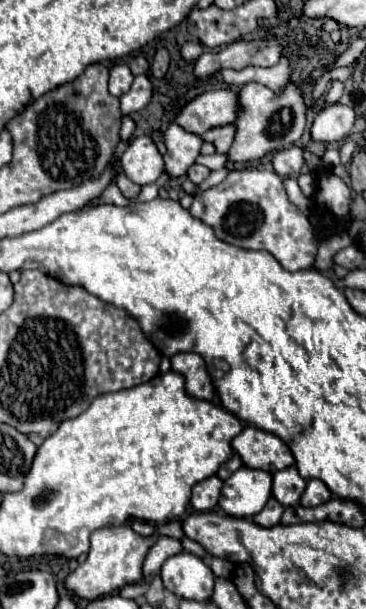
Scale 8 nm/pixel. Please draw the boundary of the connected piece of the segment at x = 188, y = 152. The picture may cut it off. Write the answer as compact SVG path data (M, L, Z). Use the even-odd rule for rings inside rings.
M170 125L164 131L164 143L166 143L166 155L164 155L164 171L170 177L182 177L186 175L188 167L196 161L200 155L202 139L194 133L184 131L178 125Z

